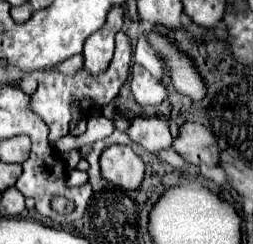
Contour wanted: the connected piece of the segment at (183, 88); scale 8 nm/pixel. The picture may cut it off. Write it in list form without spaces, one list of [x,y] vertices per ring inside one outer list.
[[[149,35],[151,45],[157,49],[157,53],[167,61],[169,69],[171,69],[171,77],[175,83],[175,89],[181,91],[183,95],[191,97],[193,101],[199,101],[205,93],[203,83],[199,81],[199,73],[195,73],[191,69],[191,59],[185,59],[179,55],[177,49],[173,49],[173,45],[163,37],[163,35]]]

